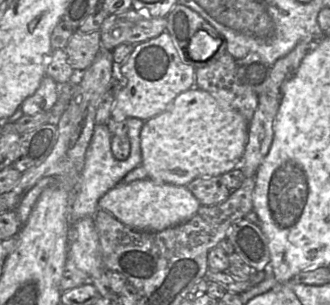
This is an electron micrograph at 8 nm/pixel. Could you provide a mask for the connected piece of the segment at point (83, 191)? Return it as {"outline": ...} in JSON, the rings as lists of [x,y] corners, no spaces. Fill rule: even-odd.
{"outline":[[[136,118],[128,120],[128,139],[130,141],[130,155],[124,161],[118,161],[114,158],[111,150],[112,135],[107,124],[96,125],[94,133],[85,155],[85,165],[79,177],[79,183],[73,190],[71,224],[85,217],[94,217],[98,211],[99,200],[111,189],[122,182],[124,177],[133,169],[141,166],[141,139],[140,133],[144,121]]]}

